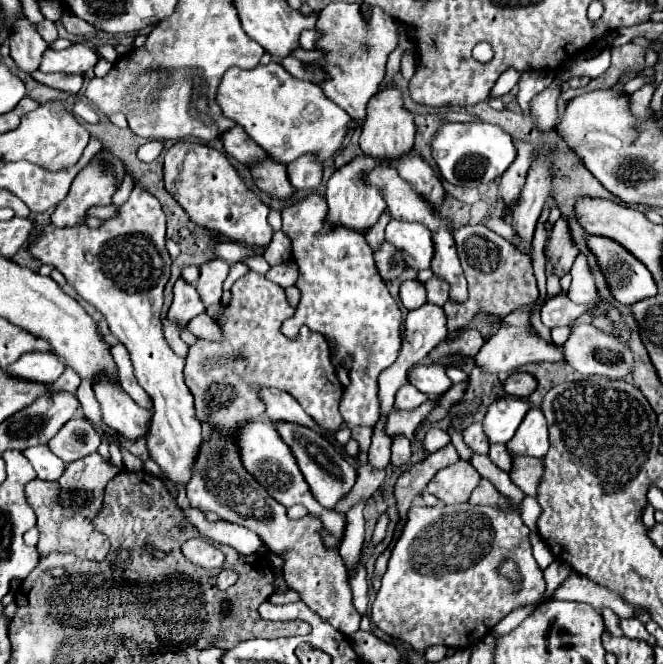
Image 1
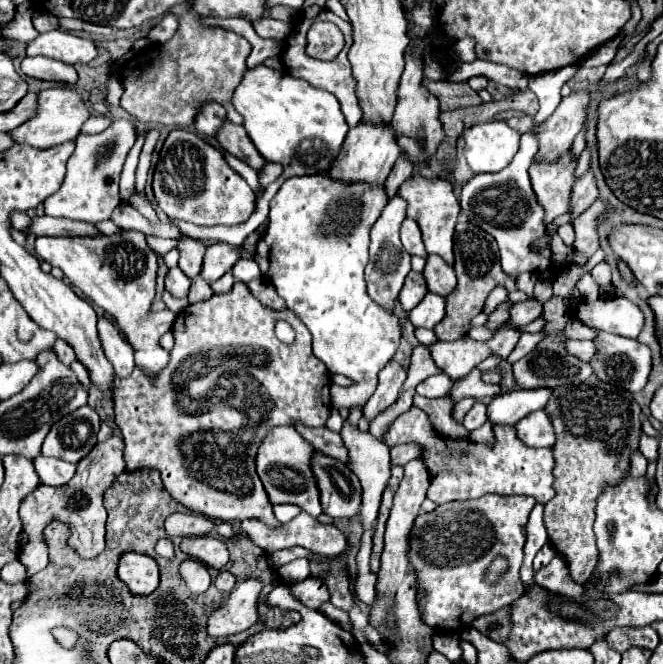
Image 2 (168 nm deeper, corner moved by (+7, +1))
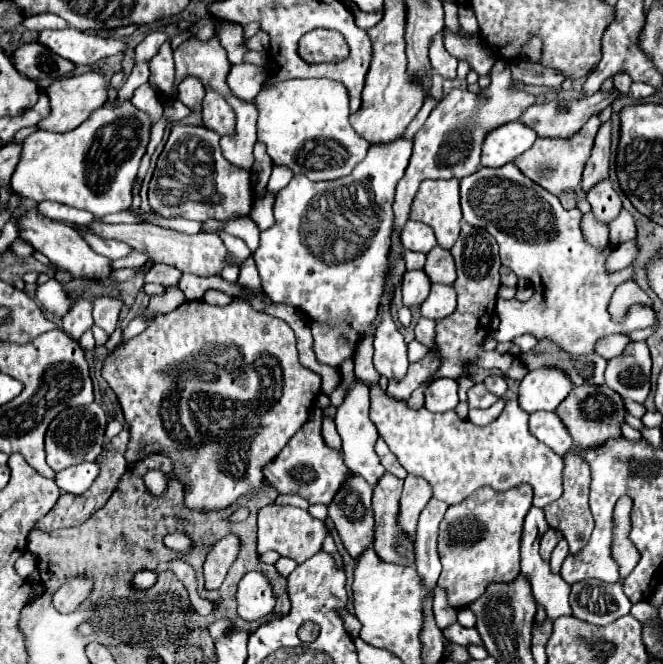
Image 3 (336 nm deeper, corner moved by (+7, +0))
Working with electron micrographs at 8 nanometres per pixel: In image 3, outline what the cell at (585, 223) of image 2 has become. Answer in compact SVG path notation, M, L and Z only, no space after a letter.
M604 178L598 184L594 184L592 190L588 190L586 200L592 204L592 212L596 214L596 218L602 222L608 222L608 224L618 216L618 212L622 208L620 196L614 190L610 178Z

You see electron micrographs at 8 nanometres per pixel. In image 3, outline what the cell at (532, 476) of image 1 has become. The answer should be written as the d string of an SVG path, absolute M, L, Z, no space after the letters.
M380 384L366 386L370 388L370 418L380 436L406 472L420 474L430 482L434 498L458 504L480 486L508 490L520 482L528 482L534 488L534 504L538 508L544 508L562 496L564 458L532 438L528 414L520 408L518 400L508 400L494 422L476 426L470 420L460 418L454 410L442 414L434 414L426 408L412 410L408 402L390 398Z

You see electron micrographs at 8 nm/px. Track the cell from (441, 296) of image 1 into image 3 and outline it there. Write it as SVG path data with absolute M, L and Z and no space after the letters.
M436 246L432 252L428 252L424 272L428 274L428 278L434 284L436 282L440 282L440 284L454 284L456 268L454 268L454 258L452 258L450 250L444 250L444 248Z

